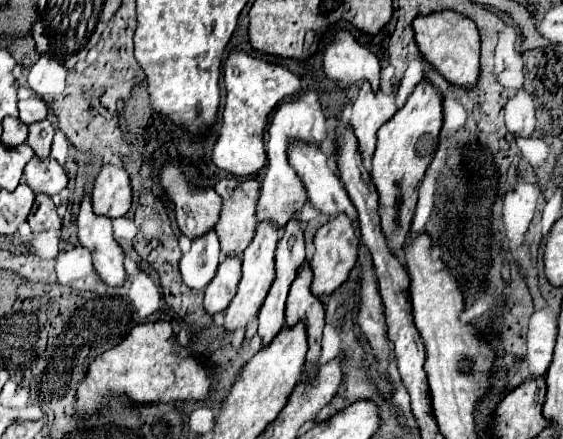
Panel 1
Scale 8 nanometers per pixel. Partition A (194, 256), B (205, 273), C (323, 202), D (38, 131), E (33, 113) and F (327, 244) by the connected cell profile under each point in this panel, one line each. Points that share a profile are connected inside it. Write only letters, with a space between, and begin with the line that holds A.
A B
C
D
E
F

